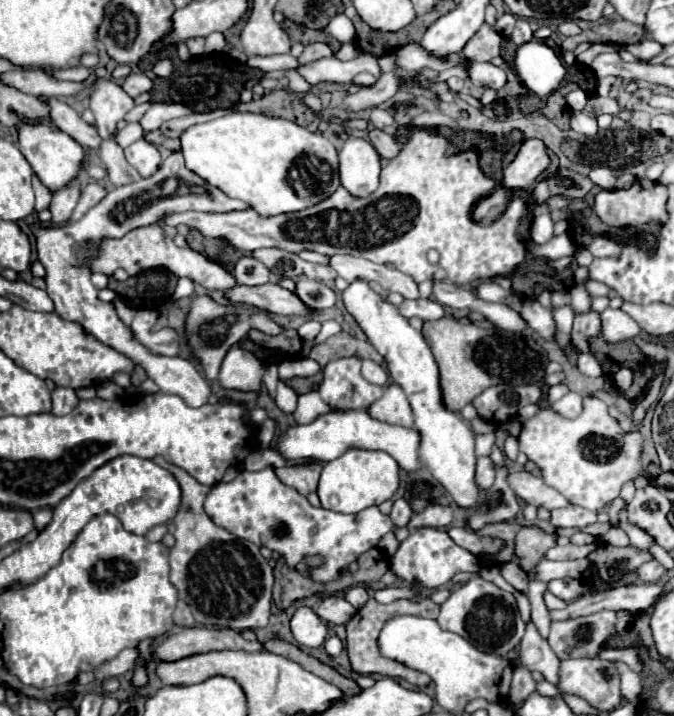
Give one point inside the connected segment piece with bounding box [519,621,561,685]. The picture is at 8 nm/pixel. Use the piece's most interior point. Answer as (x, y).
(534, 652)

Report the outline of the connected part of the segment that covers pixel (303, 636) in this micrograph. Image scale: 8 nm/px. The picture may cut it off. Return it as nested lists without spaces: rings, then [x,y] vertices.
[[[299,607],[291,617],[291,631],[299,645],[321,647],[327,637],[327,627],[311,607]]]

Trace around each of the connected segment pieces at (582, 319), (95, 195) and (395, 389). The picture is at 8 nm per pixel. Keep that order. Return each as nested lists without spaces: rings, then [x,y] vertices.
[[[587,311],[587,313],[577,313],[573,319],[573,329],[571,329],[571,341],[581,349],[581,351],[589,351],[587,339],[589,337],[597,337],[601,331],[601,319],[599,313],[595,311]]]
[[[95,181],[87,183],[87,185],[83,187],[83,191],[81,191],[81,199],[79,199],[79,203],[77,203],[77,207],[75,207],[71,219],[81,219],[81,217],[83,217],[89,209],[93,209],[105,195],[107,195],[107,191],[105,191],[99,183],[95,183]]]
[[[391,383],[385,387],[385,393],[379,401],[369,405],[367,413],[383,423],[389,425],[401,425],[401,427],[413,427],[413,411],[411,405],[403,393],[403,389],[397,383]]]

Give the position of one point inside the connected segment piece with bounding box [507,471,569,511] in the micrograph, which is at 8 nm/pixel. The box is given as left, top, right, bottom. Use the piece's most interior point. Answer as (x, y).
(531, 489)

